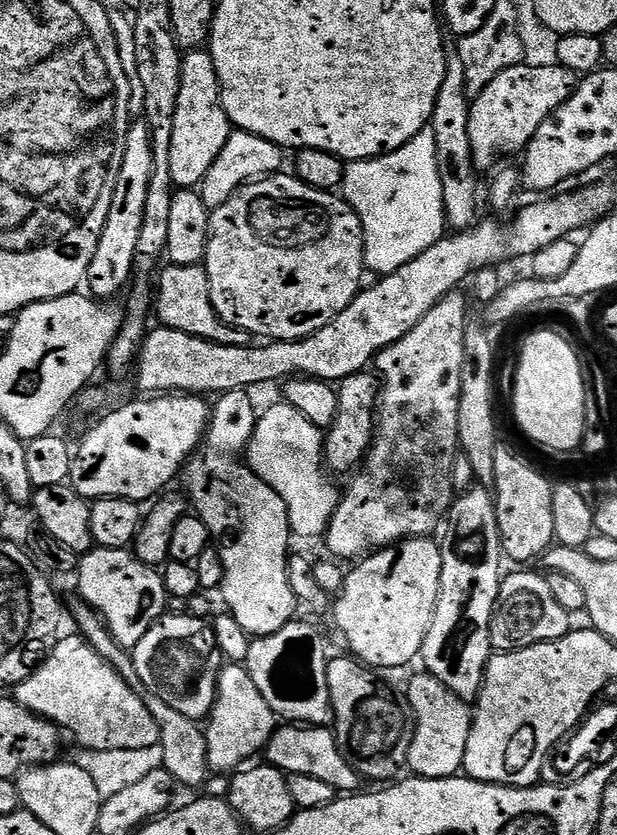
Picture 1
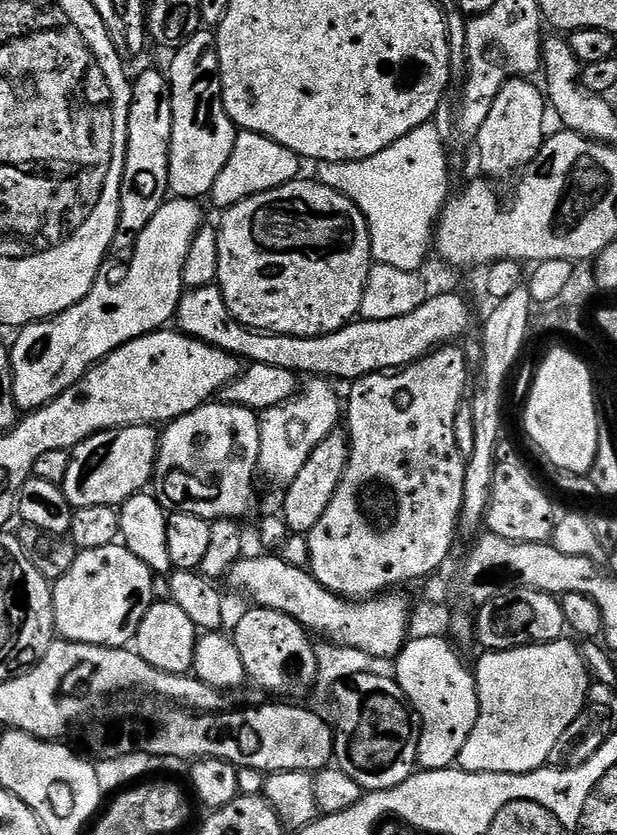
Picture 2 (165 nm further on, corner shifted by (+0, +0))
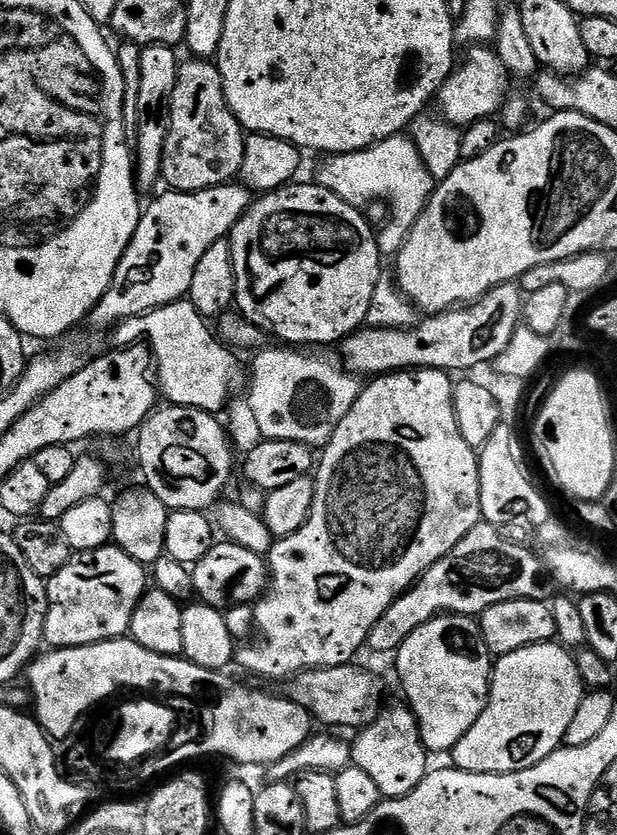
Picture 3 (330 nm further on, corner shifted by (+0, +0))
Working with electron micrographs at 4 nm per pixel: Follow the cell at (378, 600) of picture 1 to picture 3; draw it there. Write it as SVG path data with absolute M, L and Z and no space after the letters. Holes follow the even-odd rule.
M231 542L213 543L202 562L191 565L192 591L195 599L211 608L227 610L237 604L255 605L270 583L265 557Z

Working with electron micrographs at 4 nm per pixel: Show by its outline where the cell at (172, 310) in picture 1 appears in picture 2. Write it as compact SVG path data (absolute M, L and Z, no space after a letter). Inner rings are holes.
M207 284L185 291L176 307L174 324L194 340L201 340L254 364L282 366L282 370L290 370L304 378L355 382L375 372L391 373L406 368L437 348L459 341L459 336L472 324L472 308L458 293L444 292L441 296L429 295L416 310L402 317L386 321L360 318L325 336L277 336L274 332L257 332L238 323L230 314L219 287Z

